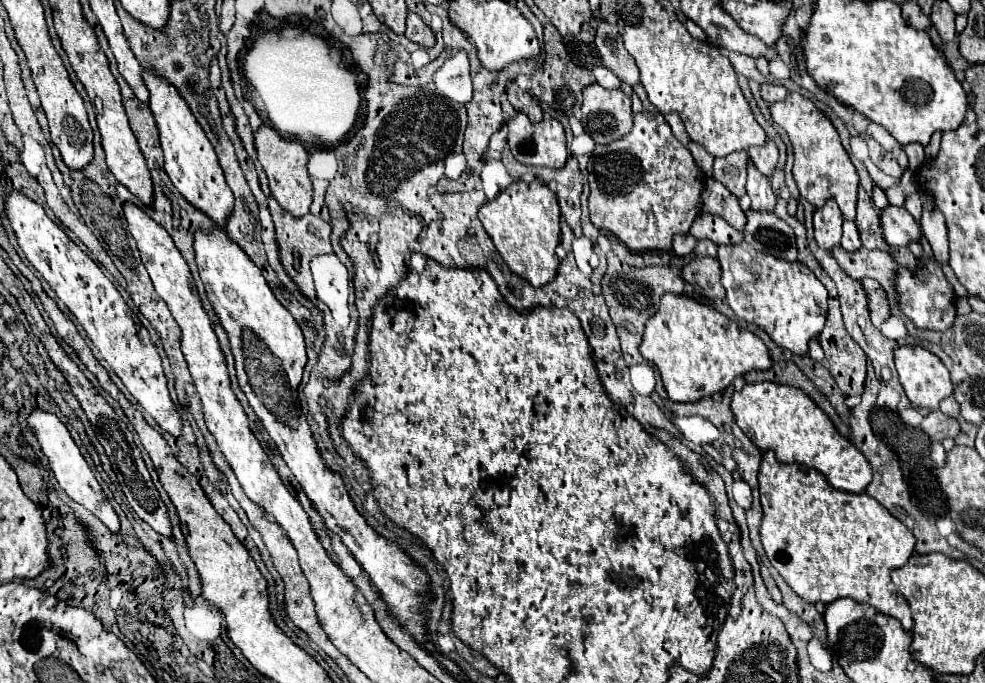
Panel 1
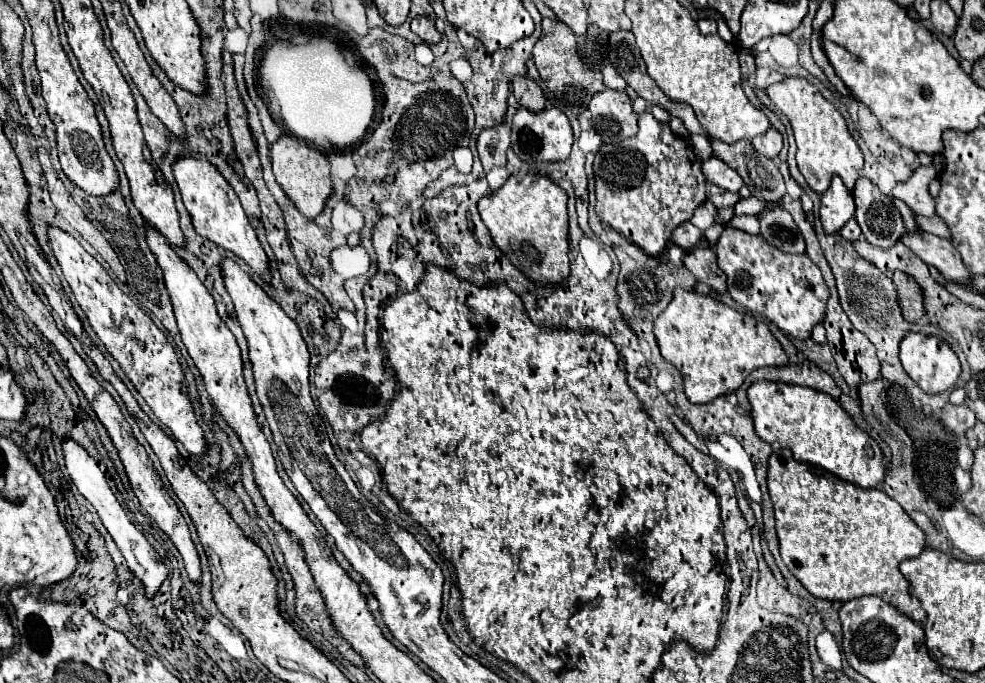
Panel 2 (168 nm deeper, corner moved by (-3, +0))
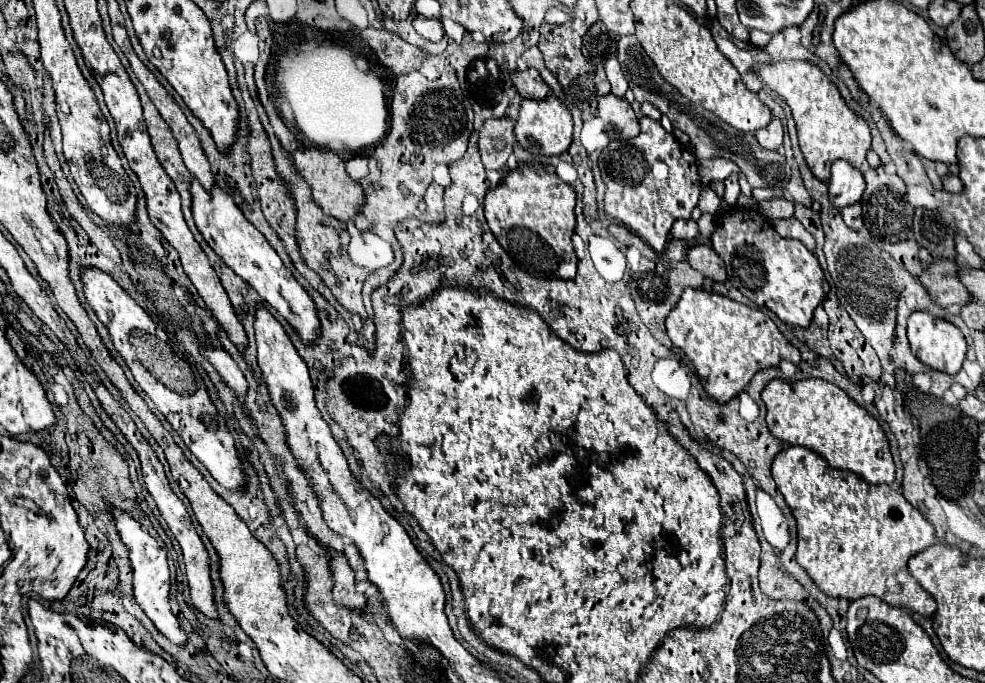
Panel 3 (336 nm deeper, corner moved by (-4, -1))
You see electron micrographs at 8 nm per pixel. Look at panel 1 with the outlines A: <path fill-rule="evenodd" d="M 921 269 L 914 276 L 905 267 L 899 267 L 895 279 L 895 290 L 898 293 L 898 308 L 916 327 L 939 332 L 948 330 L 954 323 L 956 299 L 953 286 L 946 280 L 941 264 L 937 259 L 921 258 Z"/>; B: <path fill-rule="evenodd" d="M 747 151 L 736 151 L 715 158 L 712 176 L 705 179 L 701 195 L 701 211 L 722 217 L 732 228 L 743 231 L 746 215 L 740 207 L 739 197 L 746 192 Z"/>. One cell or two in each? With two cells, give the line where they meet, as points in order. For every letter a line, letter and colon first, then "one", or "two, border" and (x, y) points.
A: one
B: two, border (709, 178), (719, 181), (738, 197)

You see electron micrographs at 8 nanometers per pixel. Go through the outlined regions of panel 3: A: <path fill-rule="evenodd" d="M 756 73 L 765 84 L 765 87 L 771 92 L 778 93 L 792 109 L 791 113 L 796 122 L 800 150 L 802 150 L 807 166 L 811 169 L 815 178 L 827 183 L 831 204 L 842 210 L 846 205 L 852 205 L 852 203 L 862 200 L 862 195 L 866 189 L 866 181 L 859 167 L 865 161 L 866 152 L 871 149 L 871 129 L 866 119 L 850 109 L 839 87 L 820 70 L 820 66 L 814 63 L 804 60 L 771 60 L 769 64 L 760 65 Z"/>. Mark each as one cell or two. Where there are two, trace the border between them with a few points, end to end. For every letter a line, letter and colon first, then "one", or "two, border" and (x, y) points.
A: two, border (858, 168), (840, 158), (830, 167), (830, 175), (827, 182)

